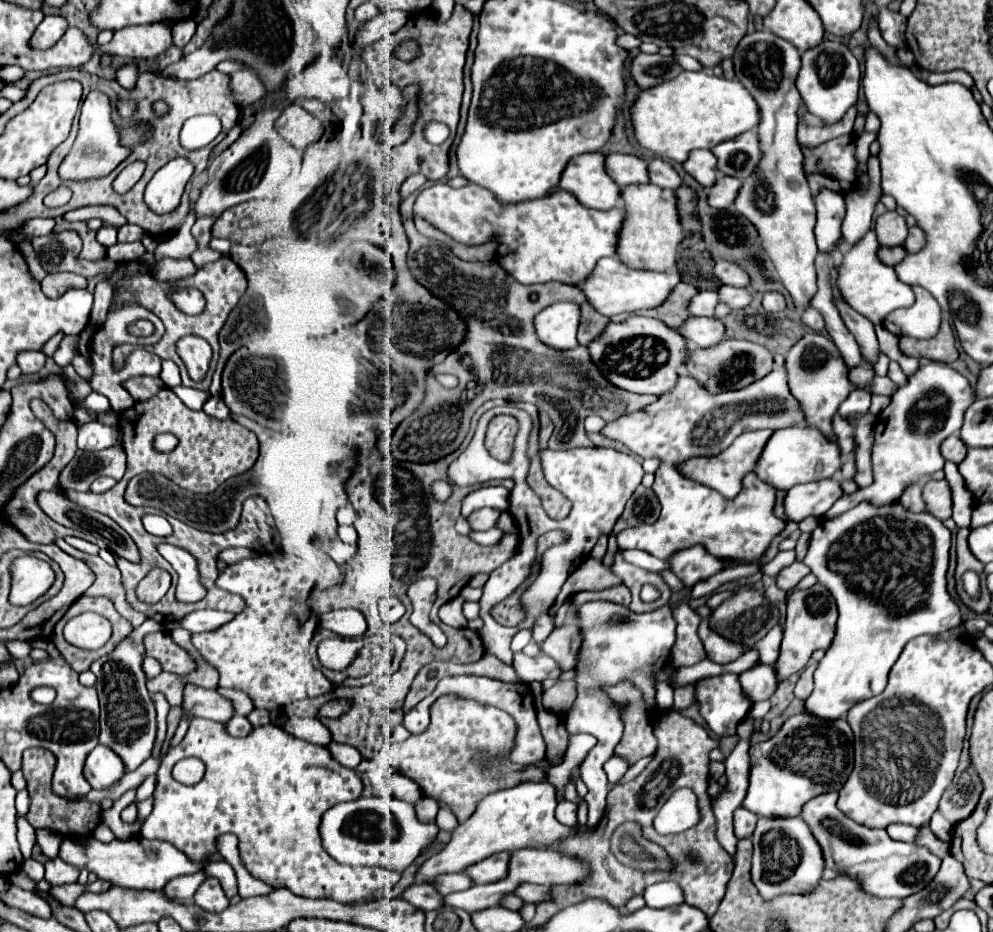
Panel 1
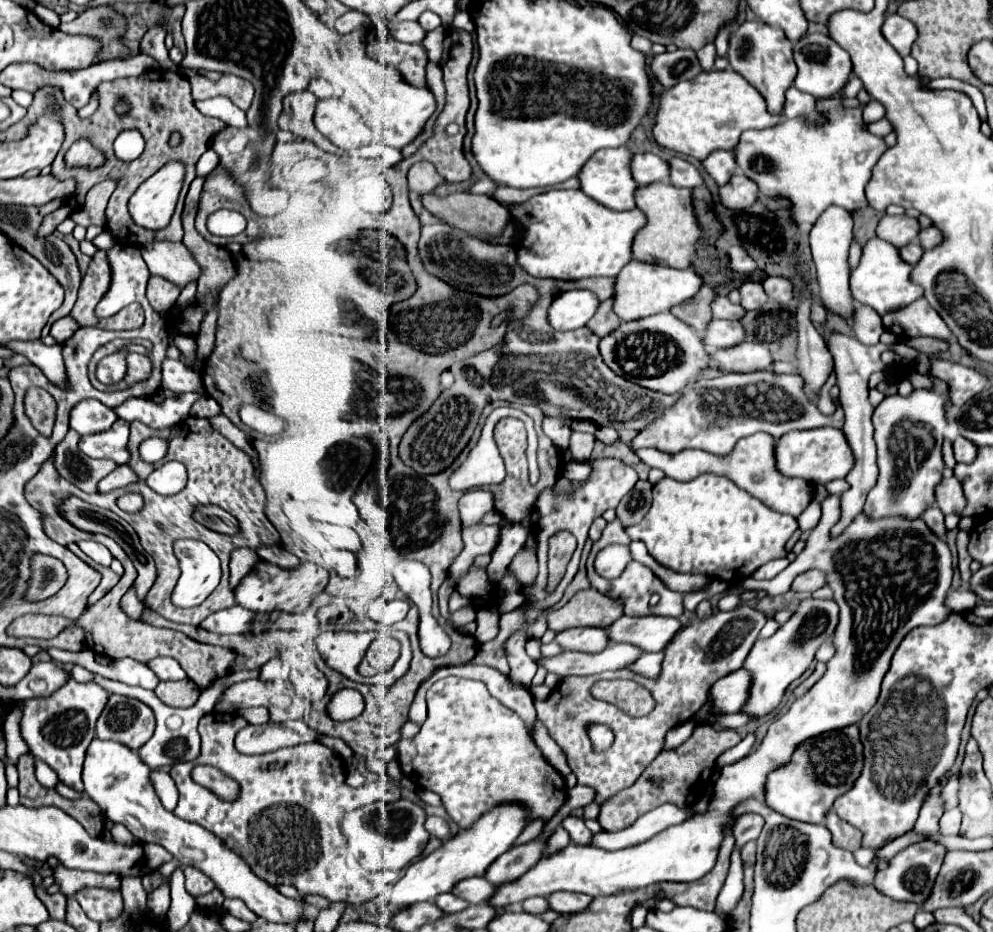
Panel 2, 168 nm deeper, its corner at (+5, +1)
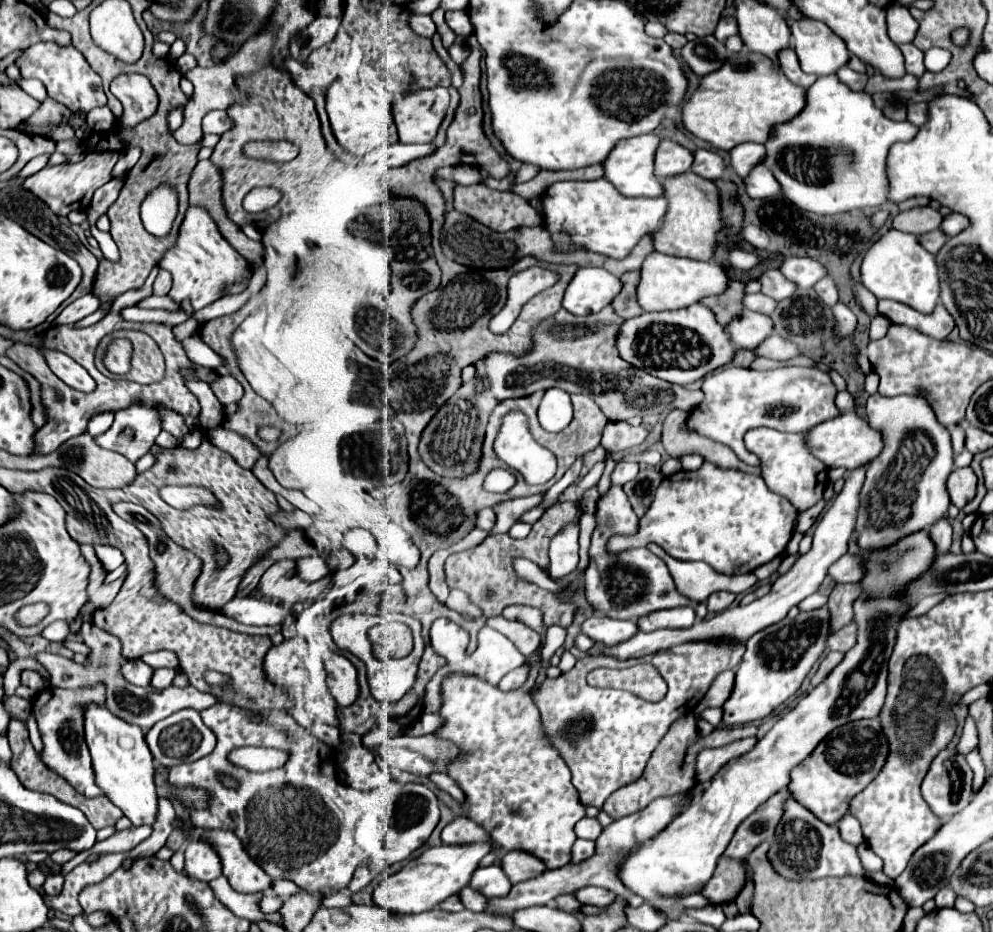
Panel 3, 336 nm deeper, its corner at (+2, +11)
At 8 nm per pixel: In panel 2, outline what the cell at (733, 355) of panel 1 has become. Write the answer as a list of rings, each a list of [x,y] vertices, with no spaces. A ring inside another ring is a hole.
[[[744,341],[736,347],[722,349],[712,353],[712,359],[718,361],[720,369],[726,369],[730,373],[752,373],[752,371],[764,371],[772,365],[770,351],[752,341]]]

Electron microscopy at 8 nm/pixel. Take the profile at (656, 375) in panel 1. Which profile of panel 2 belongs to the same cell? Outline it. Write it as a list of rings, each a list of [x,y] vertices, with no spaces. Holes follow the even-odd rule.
[[[670,311],[638,321],[622,321],[616,331],[600,341],[600,353],[616,375],[660,393],[682,391],[710,367],[710,355],[704,349],[702,337]]]

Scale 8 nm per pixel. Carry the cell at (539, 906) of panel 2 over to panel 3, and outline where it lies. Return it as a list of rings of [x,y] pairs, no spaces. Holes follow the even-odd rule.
[[[559,895],[559,897],[555,897],[555,905],[561,911],[571,911],[571,913],[575,913],[581,907],[581,903],[577,903],[573,895]]]

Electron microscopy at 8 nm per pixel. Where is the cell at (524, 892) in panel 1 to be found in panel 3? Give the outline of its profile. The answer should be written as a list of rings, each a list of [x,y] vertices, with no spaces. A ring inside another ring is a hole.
[[[585,887],[585,889],[575,891],[573,895],[579,903],[587,903],[587,905],[595,905],[595,907],[605,907],[615,899],[615,895],[603,887]]]

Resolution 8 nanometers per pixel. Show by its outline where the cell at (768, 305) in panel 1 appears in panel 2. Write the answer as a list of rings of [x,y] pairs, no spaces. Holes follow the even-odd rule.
[[[768,277],[762,285],[764,285],[766,293],[770,295],[770,299],[776,301],[776,303],[788,303],[788,301],[794,299],[794,287],[792,287],[790,279]]]

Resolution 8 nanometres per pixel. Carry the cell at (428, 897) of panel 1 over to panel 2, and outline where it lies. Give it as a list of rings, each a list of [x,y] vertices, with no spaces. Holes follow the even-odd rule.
[[[452,893],[440,895],[434,903],[436,903],[444,913],[456,913],[456,911],[462,911],[462,909],[468,907],[468,903],[466,903],[464,899],[460,899],[460,897],[452,895]]]

